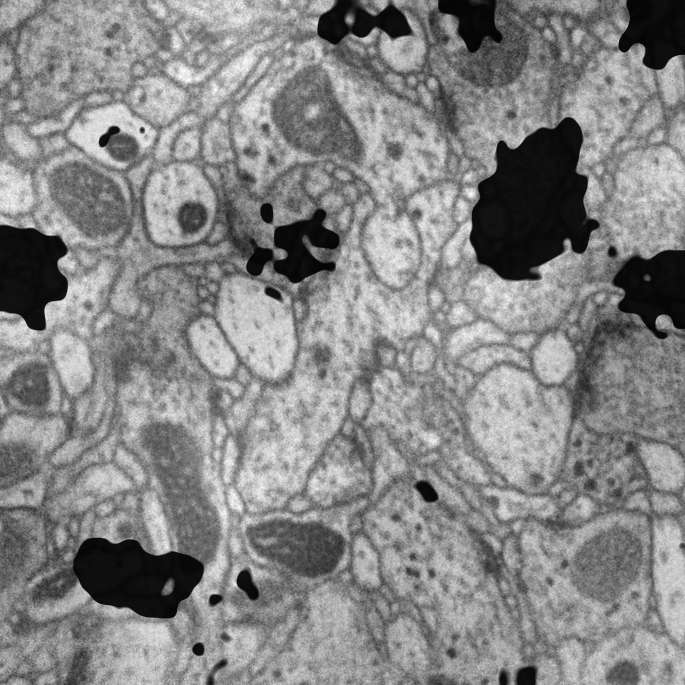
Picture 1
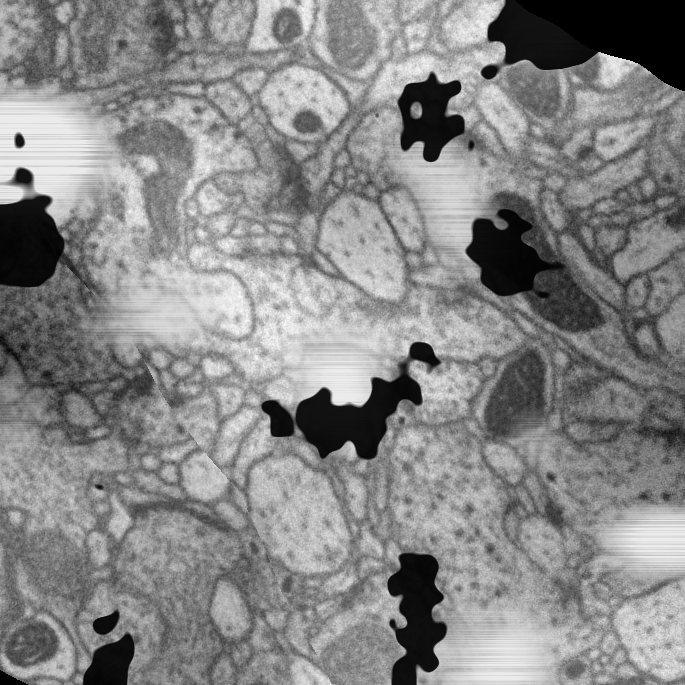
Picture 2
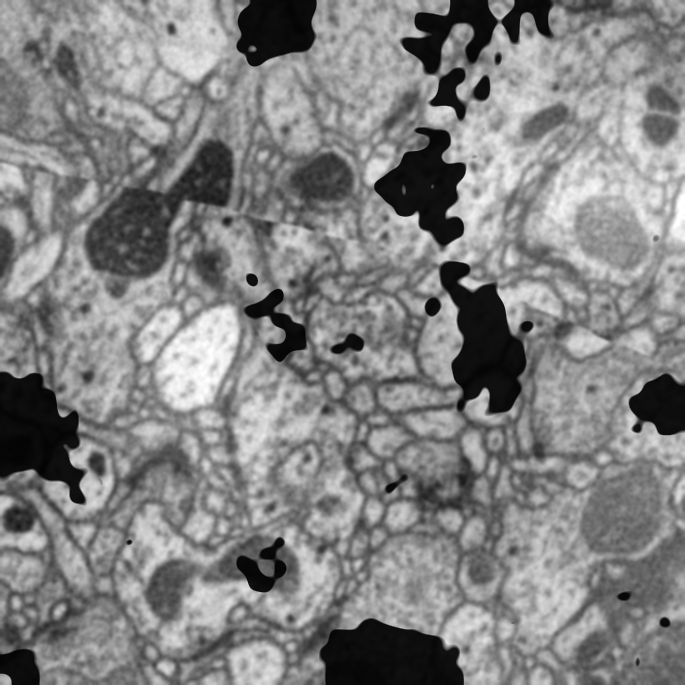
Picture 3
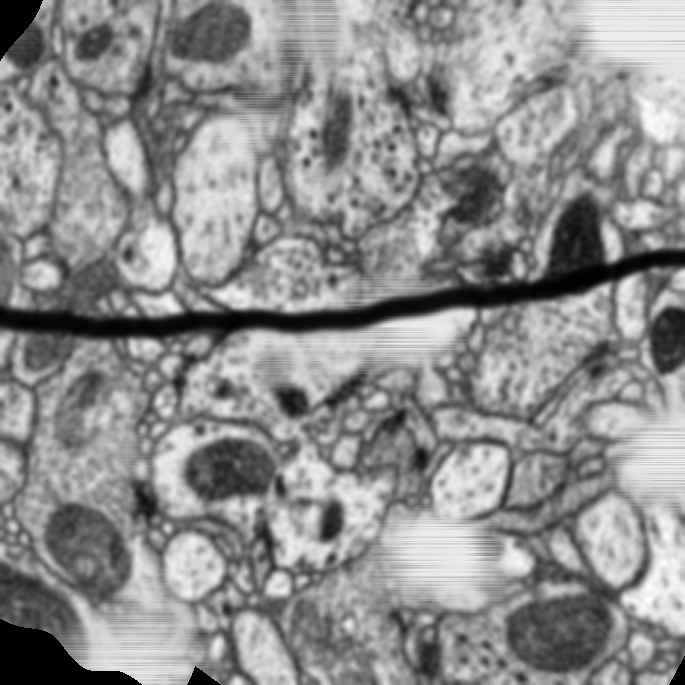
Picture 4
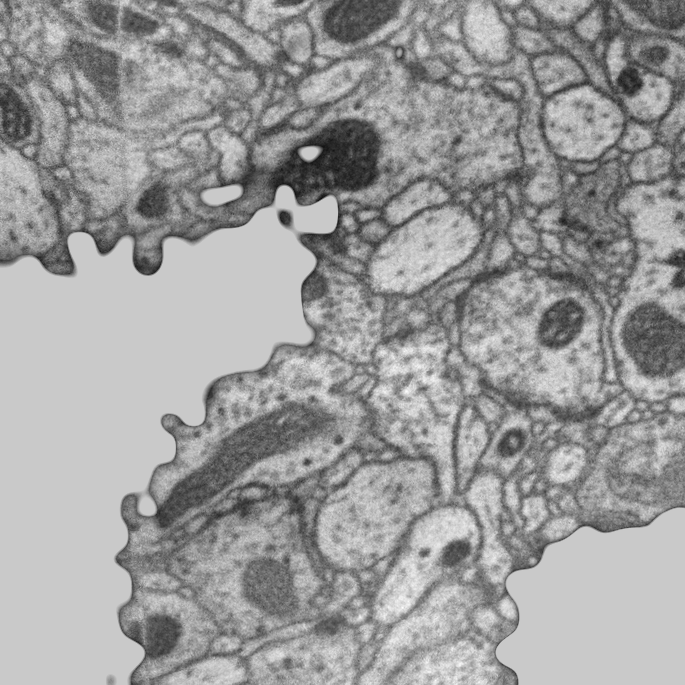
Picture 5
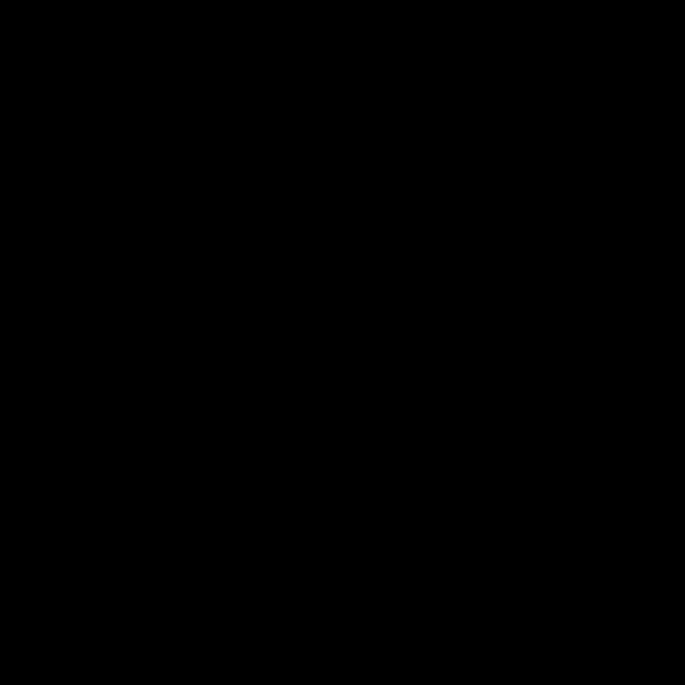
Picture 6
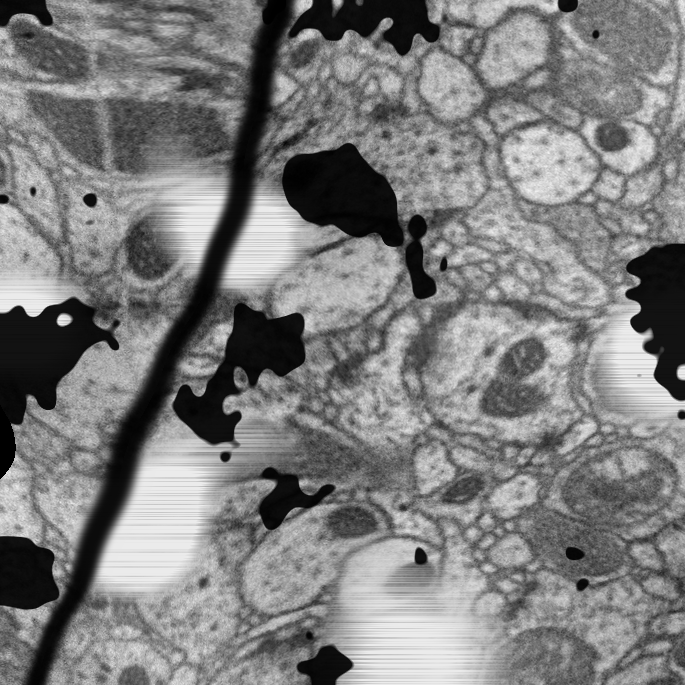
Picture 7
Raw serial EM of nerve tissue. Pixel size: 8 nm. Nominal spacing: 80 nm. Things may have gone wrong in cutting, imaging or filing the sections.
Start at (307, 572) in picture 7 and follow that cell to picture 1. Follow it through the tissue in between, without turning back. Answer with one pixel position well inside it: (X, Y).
(522, 426)

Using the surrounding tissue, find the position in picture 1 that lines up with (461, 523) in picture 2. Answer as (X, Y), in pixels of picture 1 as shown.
(437, 569)

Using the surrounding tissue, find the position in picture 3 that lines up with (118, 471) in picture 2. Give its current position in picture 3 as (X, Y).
(512, 485)

